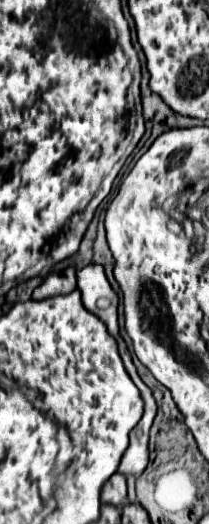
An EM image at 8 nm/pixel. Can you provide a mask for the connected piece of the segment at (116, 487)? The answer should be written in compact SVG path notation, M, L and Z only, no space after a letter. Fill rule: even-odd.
M112 474L110 480L106 482L106 486L102 488L102 494L100 494L102 502L104 504L114 504L114 506L120 506L126 502L126 478L124 474Z

